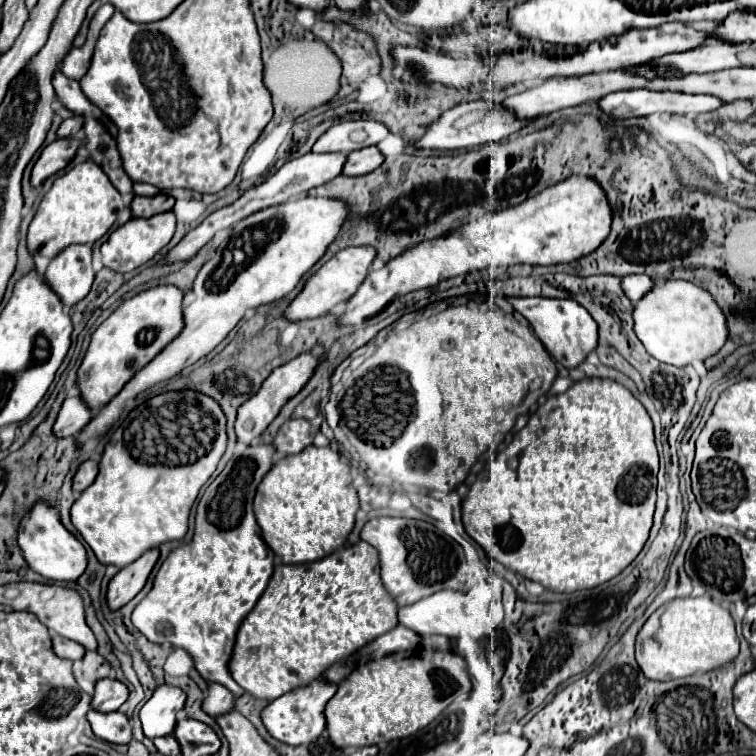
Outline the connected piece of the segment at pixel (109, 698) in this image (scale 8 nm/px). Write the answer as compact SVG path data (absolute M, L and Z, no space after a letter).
M103 678L95 686L91 708L99 712L115 712L127 700L127 696L129 696L129 690L123 682L113 678Z

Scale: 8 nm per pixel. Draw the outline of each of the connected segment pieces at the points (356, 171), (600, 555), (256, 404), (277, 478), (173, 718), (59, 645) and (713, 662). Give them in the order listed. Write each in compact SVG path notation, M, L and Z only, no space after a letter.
M367 146L363 150L355 150L347 156L343 174L347 176L363 176L373 170L377 170L383 164L383 154L379 152L377 146Z
M583 378L575 382L567 392L551 396L535 414L529 416L529 422L525 428L521 428L513 440L497 454L497 458L487 463L478 474L477 480L469 486L467 496L461 504L463 514L463 526L465 532L485 548L485 552L503 564L505 568L521 574L523 578L529 578L533 582L543 584L547 590L553 592L575 592L583 588L595 588L617 574L621 574L635 556L643 550L643 544L649 538L649 530L653 524L653 510L655 510L655 488L657 488L657 470L659 470L659 458L657 448L653 440L653 422L643 408L643 404L621 384L607 380L607 378Z
M307 352L307 354L301 354L301 356L297 356L295 360L283 364L283 366L275 368L275 370L271 372L271 376L263 382L261 390L259 390L255 396L251 396L245 404L239 406L239 410L237 410L237 420L235 420L237 442L251 442L253 438L257 438L257 436L273 422L273 418L275 418L275 416L279 414L279 410L283 408L283 404L285 404L289 398L293 398L293 396L305 386L305 382L311 378L315 366L319 364L319 360L321 360L319 354Z
M307 446L303 452L285 456L273 464L273 468L263 476L261 484L257 486L253 510L265 544L275 552L275 556L281 558L283 564L303 564L319 560L341 548L349 532L353 530L359 500L357 490L353 488L351 468L339 460L339 454L331 446L327 448Z
M157 686L153 696L143 704L139 720L147 738L173 734L177 724L177 712L185 704L185 692L177 686Z
M59 636L53 638L53 652L59 656L59 658L67 658L67 660L79 660L83 658L85 654L85 648L73 640L61 640Z
M700 578L693 581L693 588L691 598L679 598L657 608L637 634L637 662L649 680L675 680L697 672L709 672L721 664L729 664L739 654L735 621L743 621L748 607L746 601L715 598L713 594L721 594L719 588L709 586Z

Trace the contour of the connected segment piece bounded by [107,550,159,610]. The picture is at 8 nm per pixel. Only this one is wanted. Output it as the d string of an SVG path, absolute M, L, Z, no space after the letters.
M147 550L135 562L121 568L117 576L113 576L107 590L107 602L111 610L119 610L141 592L157 558L159 558L159 550Z

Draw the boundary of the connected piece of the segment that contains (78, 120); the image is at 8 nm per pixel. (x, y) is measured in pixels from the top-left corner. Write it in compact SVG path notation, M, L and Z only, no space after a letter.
M71 116L71 118L63 120L63 124L57 130L57 136L59 138L67 138L67 136L77 134L81 128L83 128L83 116Z

